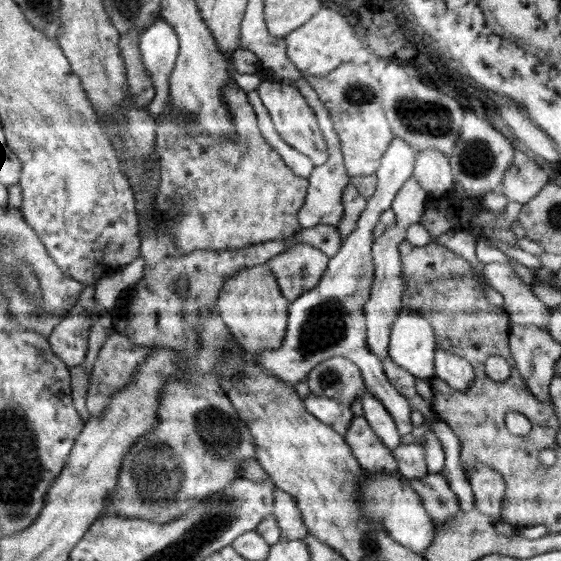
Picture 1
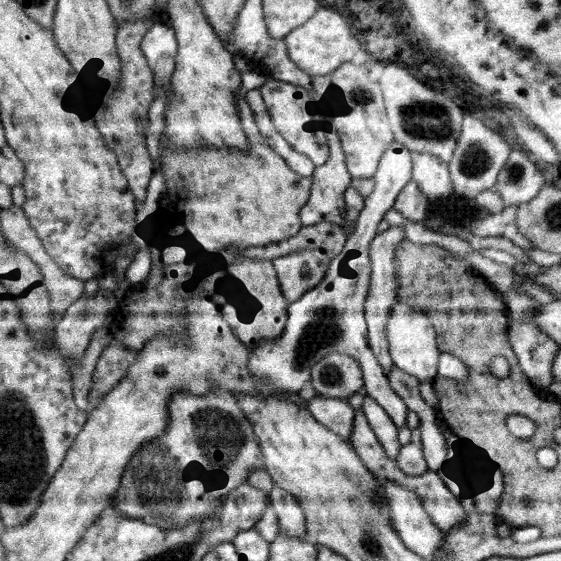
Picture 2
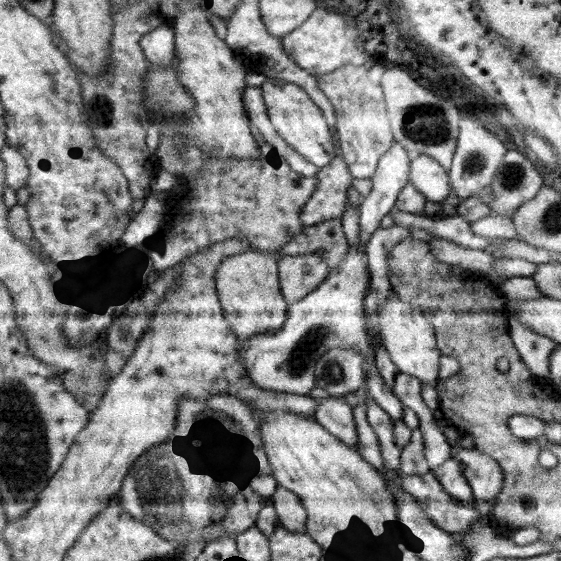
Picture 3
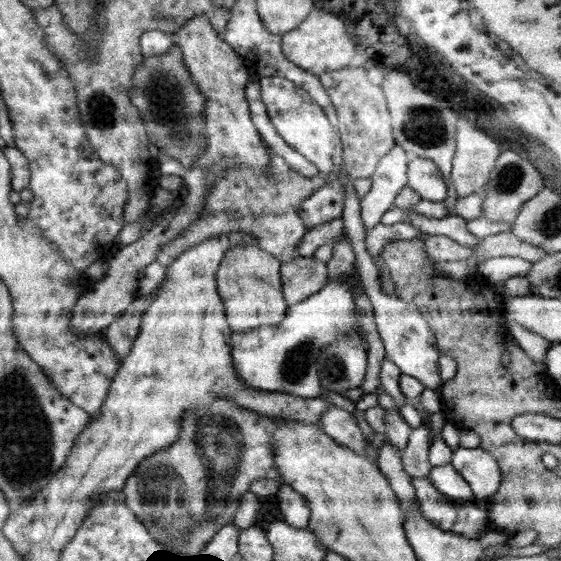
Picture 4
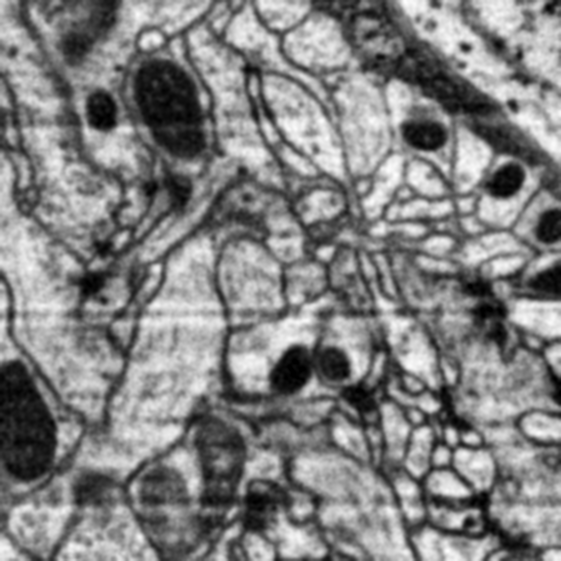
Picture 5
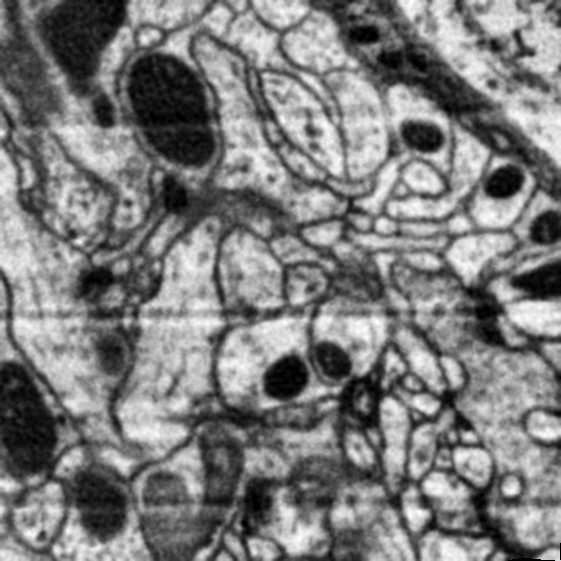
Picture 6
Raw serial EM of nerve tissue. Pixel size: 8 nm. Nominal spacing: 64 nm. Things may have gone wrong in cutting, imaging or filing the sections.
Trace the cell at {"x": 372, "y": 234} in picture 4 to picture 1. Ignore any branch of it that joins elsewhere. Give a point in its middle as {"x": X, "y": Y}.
{"x": 385, "y": 305}

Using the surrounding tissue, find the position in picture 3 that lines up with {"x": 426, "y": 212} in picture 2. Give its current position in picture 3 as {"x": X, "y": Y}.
{"x": 426, "y": 212}

